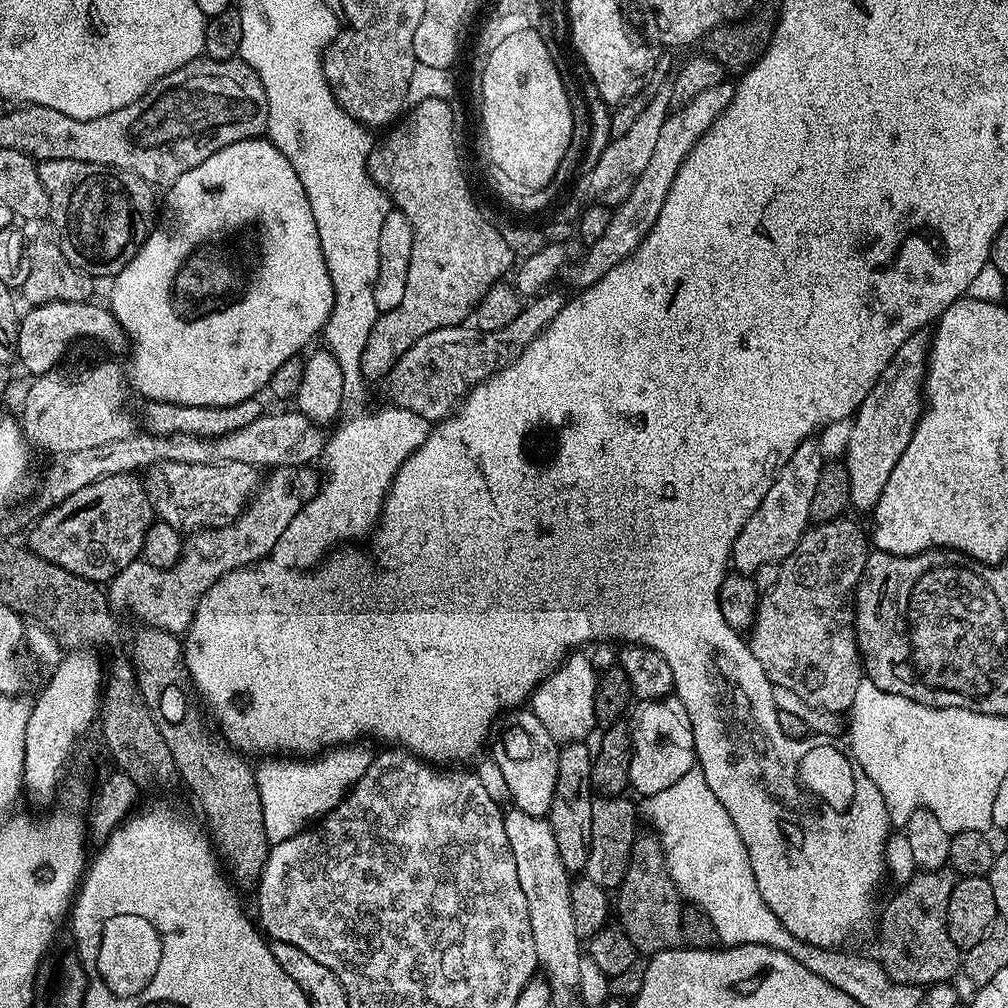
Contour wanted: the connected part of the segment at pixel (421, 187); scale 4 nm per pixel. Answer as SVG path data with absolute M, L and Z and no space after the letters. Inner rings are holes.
M426 98L425 100L417 100L407 109L406 115L391 129L392 133L385 138L384 141L377 143L373 147L372 153L368 156L368 173L370 178L379 186L379 188L392 201L395 211L406 214L406 218L410 222L410 226L414 230L414 250L410 250L410 271L406 274L406 294L402 297L402 302L398 302L398 306L394 306L394 310L389 312L381 312L380 317L374 322L374 330L370 330L370 338L366 338L366 350L362 350L362 362L360 363L360 373L363 374L365 381L371 380L383 381L387 377L390 369L398 362L398 358L402 358L402 354L406 354L406 350L410 350L410 346L414 346L414 342L418 342L418 338L426 338L426 334L430 334L434 330L442 330L443 328L454 328L465 323L464 320L475 313L478 302L486 294L486 290L490 290L490 286L501 283L505 279L504 276L514 264L514 257L510 246L506 246L506 238L503 231L498 227L495 228L491 224L492 220L488 216L482 218L476 212L476 208L470 206L468 200L468 192L462 190L462 181L460 181L460 168L454 166L454 154L452 145L458 142L456 132L456 116L452 113L453 105L449 101L442 98Z

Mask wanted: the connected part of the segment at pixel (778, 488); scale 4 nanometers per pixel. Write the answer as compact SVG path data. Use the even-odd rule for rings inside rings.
M812 438L804 440L802 446L790 454L790 462L782 466L774 478L774 486L766 490L766 498L762 498L758 510L754 510L734 542L730 564L737 573L755 574L758 566L779 564L795 550L810 527L810 502L813 501L819 472L824 464L819 443Z

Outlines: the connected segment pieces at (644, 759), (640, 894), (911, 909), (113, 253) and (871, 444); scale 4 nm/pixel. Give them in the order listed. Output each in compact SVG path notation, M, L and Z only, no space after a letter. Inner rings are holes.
M647 701L640 706L640 710L631 727L632 754L629 787L636 790L642 797L653 796L672 786L695 765L695 751L692 746L691 731L682 732L680 723L674 722L674 716L667 703L663 701Z
M637 835L632 843L632 853L618 891L614 896L614 908L620 911L619 923L637 953L651 954L677 947L680 940L680 919L684 913L682 897L664 865L664 852L655 835Z
M917 871L915 876L899 885L892 901L880 916L880 953L878 959L888 979L895 984L931 986L951 981L962 964L961 949L950 942L946 930L946 906L957 877L951 871Z
M66 158L39 161L36 169L38 178L42 178L42 186L46 186L46 194L50 198L48 216L56 227L55 235L63 247L66 258L75 268L79 268L93 278L116 277L136 257L138 250L148 239L148 233L154 227L157 216L156 200L152 197L153 185L134 174L121 172L119 168L103 168L101 164Z
M921 330L906 338L851 417L850 442L844 450L842 463L849 474L848 503L853 509L861 508L864 514L875 508L890 473L894 466L898 466L898 458L902 458L902 450L906 450L918 426L920 413L924 411L924 374L928 371L929 347L927 331Z

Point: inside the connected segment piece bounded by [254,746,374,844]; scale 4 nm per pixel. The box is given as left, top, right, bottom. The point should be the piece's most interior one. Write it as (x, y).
(295, 794)

